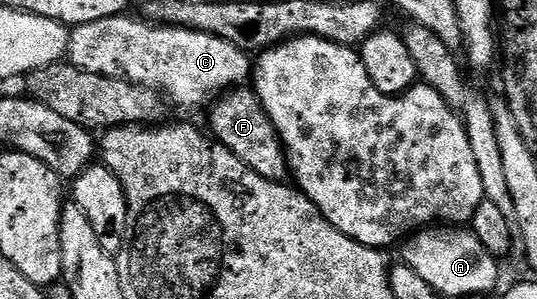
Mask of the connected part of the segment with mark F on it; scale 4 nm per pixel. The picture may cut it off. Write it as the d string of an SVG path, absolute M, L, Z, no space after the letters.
M226 90L212 104L212 107L213 112L209 115L209 123L213 126L211 135L216 142L231 149L231 153L235 153L235 157L239 157L243 165L247 165L255 173L262 175L264 179L279 183L290 178L289 156L285 154L285 147L281 144L281 134L277 132L261 100L257 98L256 90Z

